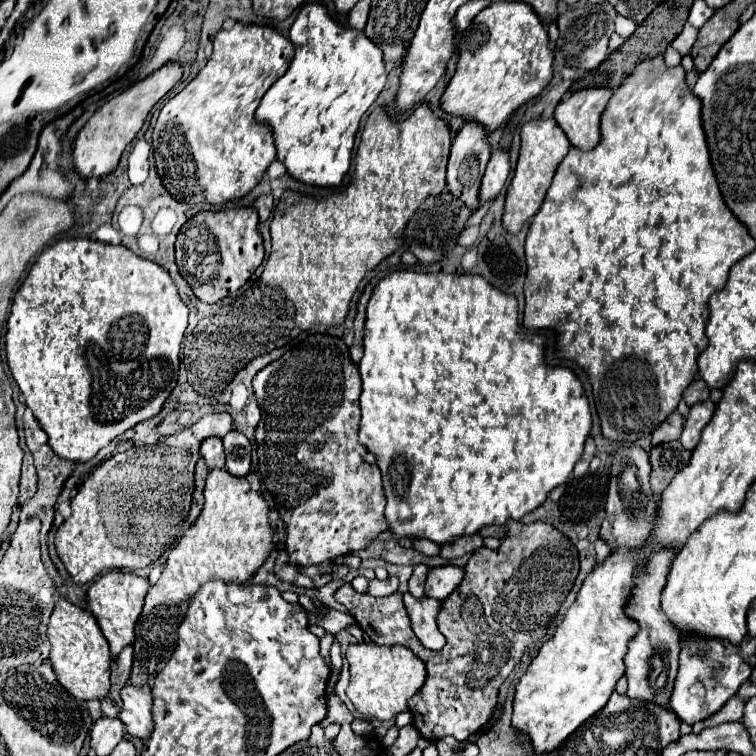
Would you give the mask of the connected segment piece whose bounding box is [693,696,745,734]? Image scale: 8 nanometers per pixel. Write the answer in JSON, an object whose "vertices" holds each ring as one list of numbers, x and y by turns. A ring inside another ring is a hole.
{"vertices":[[733,696,717,714,713,714,713,716,709,716,709,718,695,724,693,726,695,734,705,730,705,728,719,726,723,722,737,722,737,720,741,720,743,718,743,706,745,706,745,702,741,698,737,698,737,696]]}

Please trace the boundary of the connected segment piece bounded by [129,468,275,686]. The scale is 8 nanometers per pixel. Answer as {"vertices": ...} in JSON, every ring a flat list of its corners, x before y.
{"vertices":[[223,468,209,470,205,484,205,504,193,526,181,536,179,544,169,552,165,570,145,596,143,612,135,624,135,662,131,684,151,684,161,668,173,656,177,644,177,628,189,608,193,592,209,580,243,584,265,562,275,548,275,530,269,524,269,506,259,492,253,492,245,476,233,476]]}

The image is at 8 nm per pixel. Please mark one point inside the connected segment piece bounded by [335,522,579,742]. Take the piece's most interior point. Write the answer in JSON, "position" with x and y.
{"position":[509,597]}

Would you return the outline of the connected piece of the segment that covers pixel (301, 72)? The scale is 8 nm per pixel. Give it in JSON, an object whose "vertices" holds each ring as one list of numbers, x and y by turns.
{"vertices":[[319,2,305,4,299,10,291,26,289,40,295,44,295,58,289,70,271,86,271,90,267,90,255,118,273,126,277,160,287,166,287,172,293,178,313,186,339,186,351,166,351,152,355,146,359,120,377,100,387,80,381,48,377,48,377,44,373,44,365,32,353,32,353,28,345,28,335,22,327,8]]}

